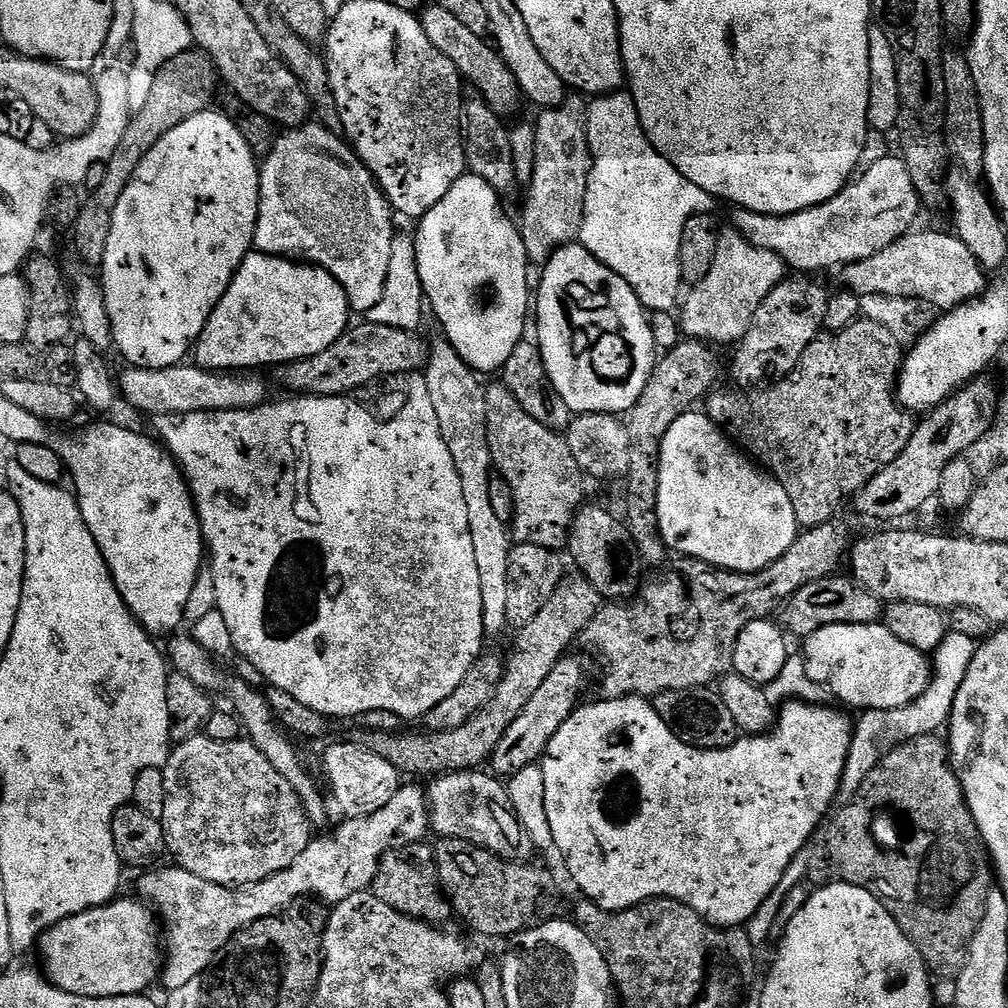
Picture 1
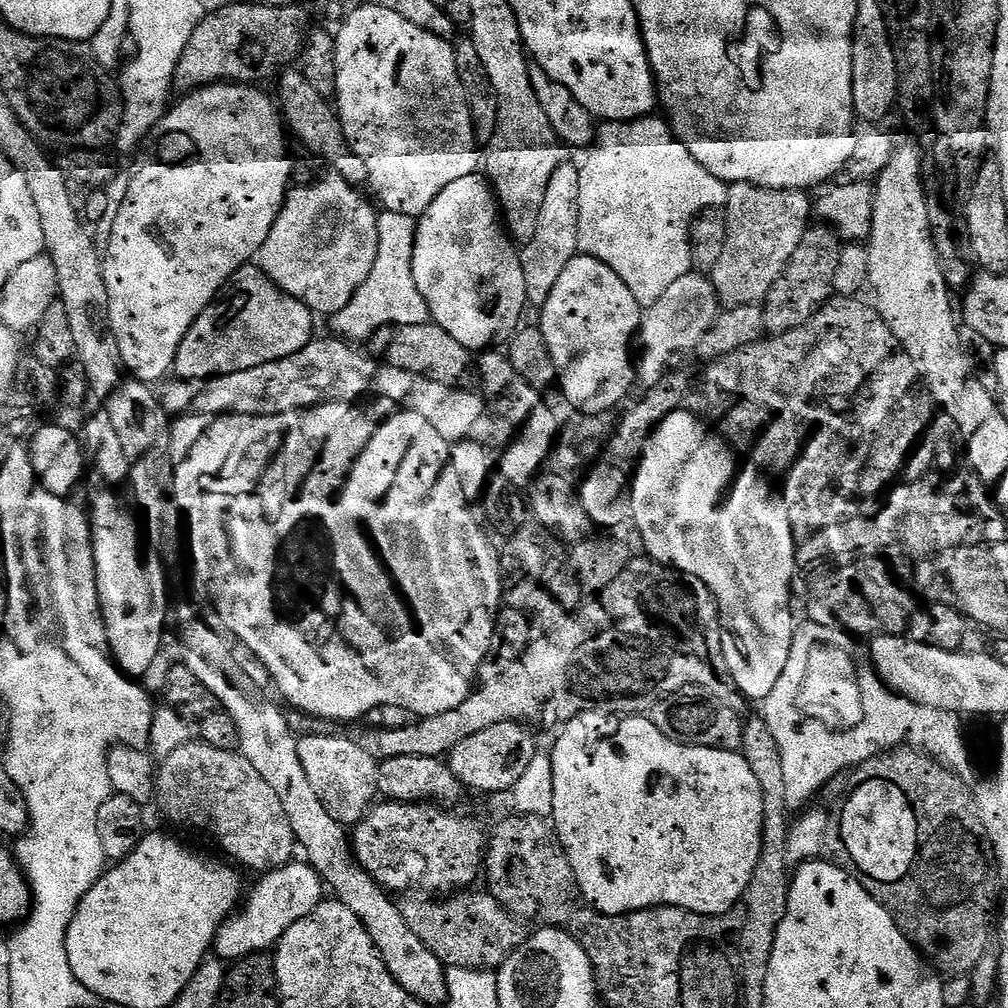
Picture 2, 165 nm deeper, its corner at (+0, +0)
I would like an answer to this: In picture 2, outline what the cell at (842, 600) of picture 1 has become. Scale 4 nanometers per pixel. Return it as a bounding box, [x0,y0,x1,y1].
[807,559,918,638]

